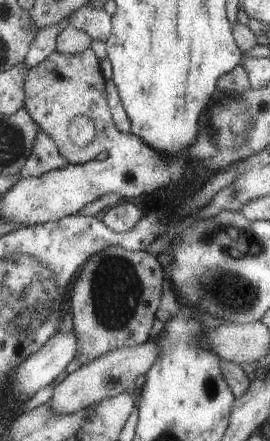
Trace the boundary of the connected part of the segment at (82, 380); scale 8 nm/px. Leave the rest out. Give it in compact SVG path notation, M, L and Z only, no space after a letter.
M147 341L140 345L120 347L112 352L106 352L104 356L81 365L78 370L68 374L58 386L55 386L54 394L48 400L50 410L54 414L62 414L62 416L76 414L104 398L113 398L124 390L131 390L136 378L144 376L148 372L148 368L152 367L152 362L156 362L158 356L160 356L158 341Z

